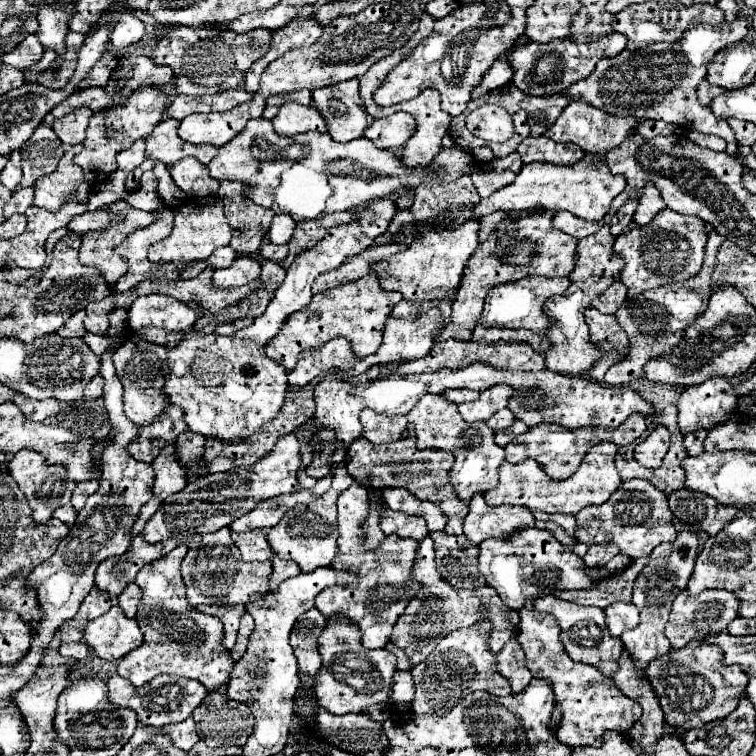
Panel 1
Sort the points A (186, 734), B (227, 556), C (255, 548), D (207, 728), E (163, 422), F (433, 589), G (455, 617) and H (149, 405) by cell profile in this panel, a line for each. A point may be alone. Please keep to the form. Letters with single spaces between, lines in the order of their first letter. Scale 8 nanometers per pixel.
A
B
C
D
E
F G
H

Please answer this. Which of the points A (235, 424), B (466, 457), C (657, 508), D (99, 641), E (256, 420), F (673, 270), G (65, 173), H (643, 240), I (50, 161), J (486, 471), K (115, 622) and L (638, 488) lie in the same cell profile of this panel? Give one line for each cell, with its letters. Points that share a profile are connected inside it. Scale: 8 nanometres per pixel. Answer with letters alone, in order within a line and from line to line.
A E
B J
C L
D K
F H
G
I

